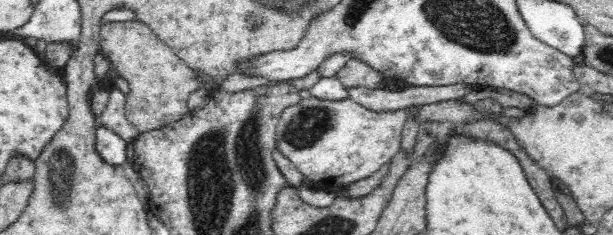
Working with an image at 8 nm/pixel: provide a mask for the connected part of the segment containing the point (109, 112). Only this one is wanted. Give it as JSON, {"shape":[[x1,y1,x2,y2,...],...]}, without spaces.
{"shape":[[113,89,108,92,108,102,100,113,98,125,110,127,118,135,131,143,139,134,137,130,130,127,129,120,126,118,125,111,126,93,120,89]]}

